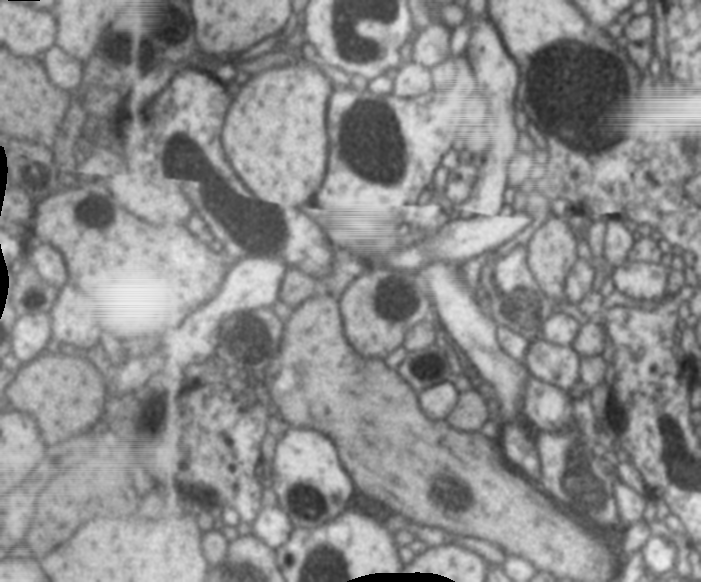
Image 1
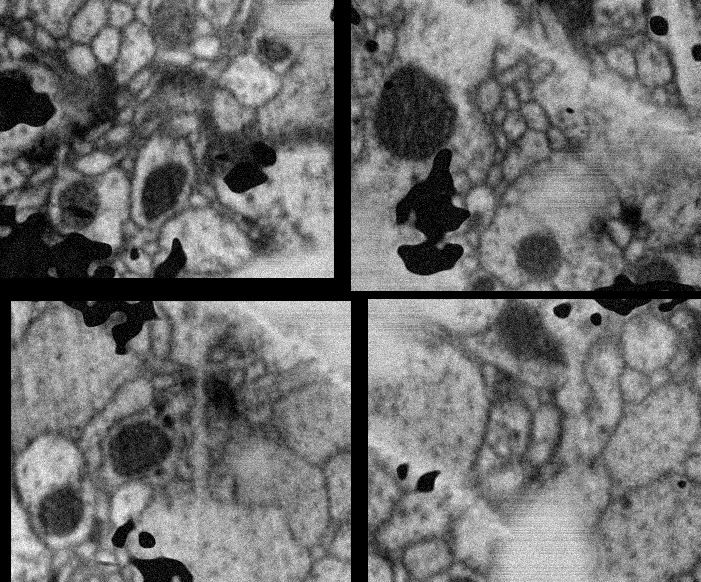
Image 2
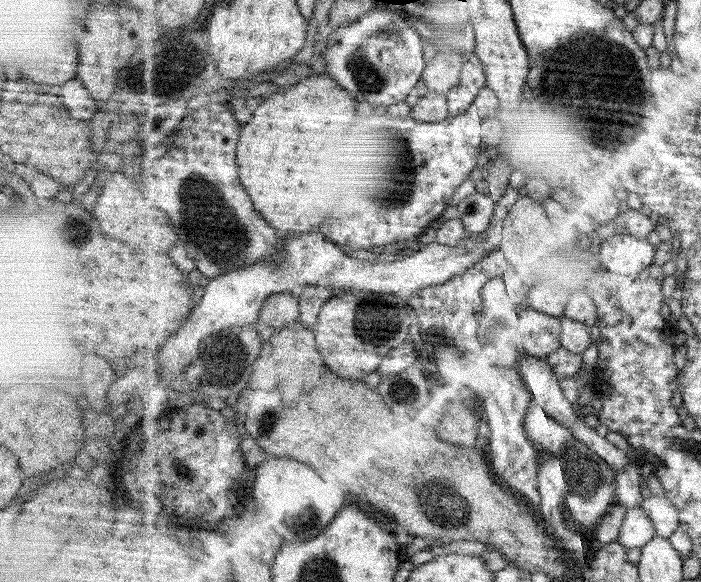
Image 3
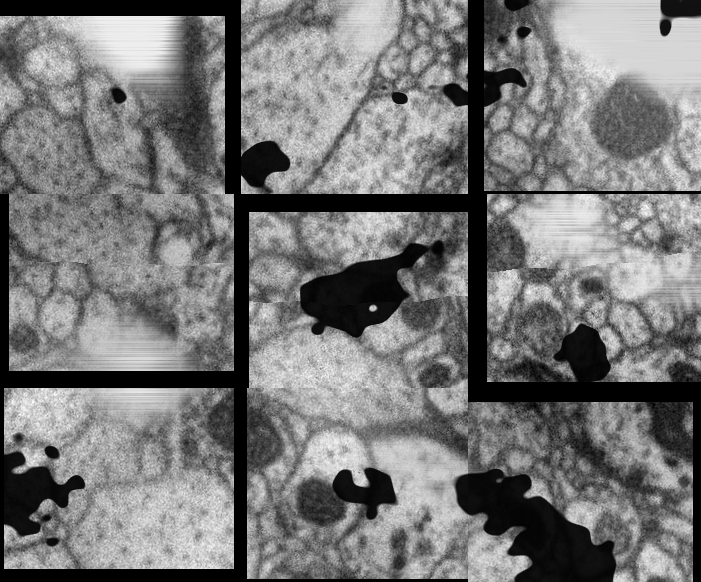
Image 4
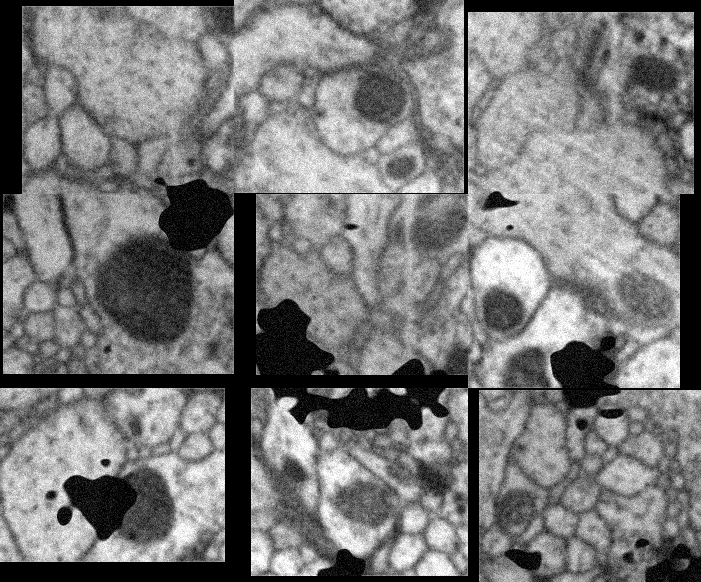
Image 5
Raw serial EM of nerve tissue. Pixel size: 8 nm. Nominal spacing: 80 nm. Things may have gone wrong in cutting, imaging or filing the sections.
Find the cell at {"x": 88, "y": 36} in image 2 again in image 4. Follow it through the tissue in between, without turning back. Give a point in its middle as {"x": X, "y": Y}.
{"x": 626, "y": 317}

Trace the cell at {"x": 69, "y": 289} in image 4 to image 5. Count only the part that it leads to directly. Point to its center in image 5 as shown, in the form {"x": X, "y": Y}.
{"x": 60, "y": 90}

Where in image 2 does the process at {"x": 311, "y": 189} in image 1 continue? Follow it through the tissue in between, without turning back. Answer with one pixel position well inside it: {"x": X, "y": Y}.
{"x": 424, "y": 404}

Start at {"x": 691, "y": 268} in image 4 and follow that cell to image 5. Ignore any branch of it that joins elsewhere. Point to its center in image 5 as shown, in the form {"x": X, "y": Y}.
{"x": 648, "y": 447}

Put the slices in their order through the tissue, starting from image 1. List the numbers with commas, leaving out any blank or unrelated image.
1, 3, 5, 2, 4

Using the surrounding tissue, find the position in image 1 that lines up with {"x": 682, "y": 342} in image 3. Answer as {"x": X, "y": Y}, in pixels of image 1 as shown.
{"x": 696, "y": 371}

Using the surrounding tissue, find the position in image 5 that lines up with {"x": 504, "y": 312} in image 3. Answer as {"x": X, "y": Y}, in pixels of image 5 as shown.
{"x": 518, "y": 479}

